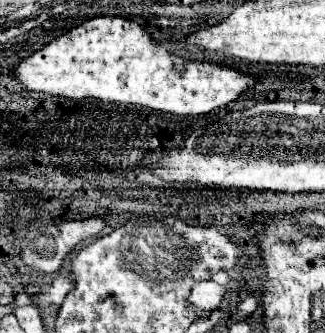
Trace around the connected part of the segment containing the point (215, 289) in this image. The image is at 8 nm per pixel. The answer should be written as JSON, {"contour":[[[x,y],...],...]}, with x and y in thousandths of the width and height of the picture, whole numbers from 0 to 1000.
{"contour":[[[631,844],[631,850],[606,850],[588,874],[582,904],[612,922],[612,928],[637,928],[637,934],[662,934],[705,886],[705,868],[692,856],[668,856],[655,844]]]}

